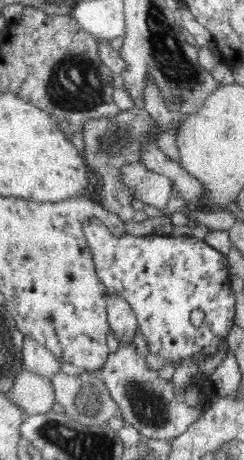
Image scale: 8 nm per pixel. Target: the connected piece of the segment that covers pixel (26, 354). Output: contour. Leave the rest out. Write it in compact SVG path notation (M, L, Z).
M25 337L23 340L21 361L23 368L28 371L50 378L54 377L61 368L61 362L57 357L31 337Z

